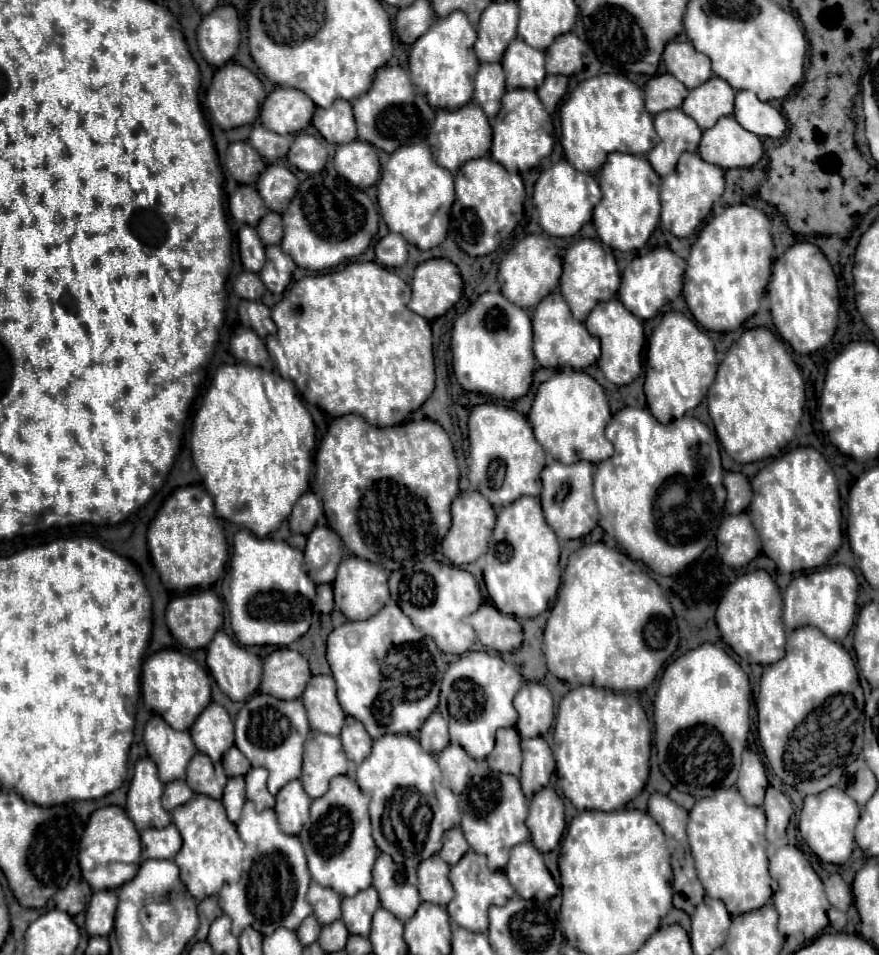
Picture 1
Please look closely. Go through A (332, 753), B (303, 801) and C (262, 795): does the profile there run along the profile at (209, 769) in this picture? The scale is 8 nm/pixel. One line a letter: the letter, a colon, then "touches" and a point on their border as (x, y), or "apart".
A: apart
B: apart
C: apart

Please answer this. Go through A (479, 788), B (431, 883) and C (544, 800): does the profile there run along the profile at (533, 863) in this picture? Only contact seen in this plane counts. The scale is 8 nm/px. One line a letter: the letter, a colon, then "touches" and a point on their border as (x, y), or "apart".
A: touches (510, 851)
B: apart
C: touches (536, 847)

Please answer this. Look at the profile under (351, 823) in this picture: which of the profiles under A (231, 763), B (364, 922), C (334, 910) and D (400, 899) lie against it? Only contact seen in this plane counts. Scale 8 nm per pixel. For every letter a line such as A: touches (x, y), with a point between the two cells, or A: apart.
A: apart
B: touches (357, 892)
C: touches (327, 886)
D: touches (372, 869)

